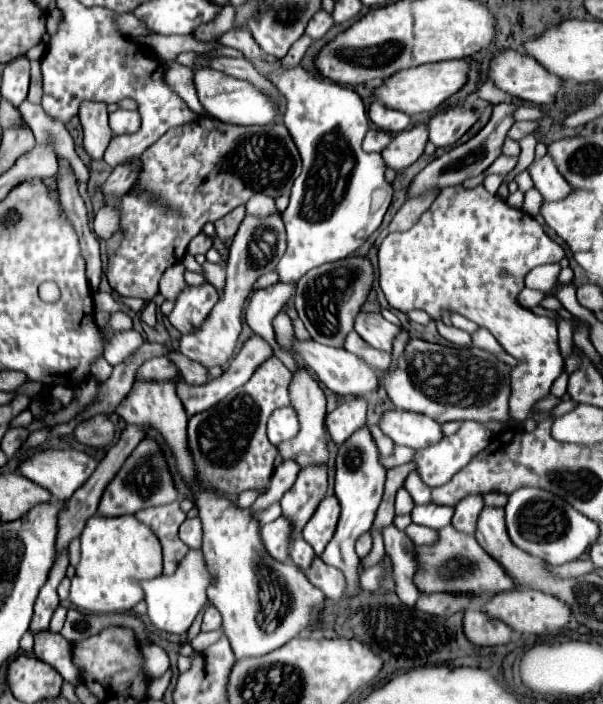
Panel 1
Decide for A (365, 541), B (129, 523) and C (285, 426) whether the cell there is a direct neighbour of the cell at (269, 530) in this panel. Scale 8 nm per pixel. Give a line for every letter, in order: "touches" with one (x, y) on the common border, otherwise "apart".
A: apart
B: apart
C: apart

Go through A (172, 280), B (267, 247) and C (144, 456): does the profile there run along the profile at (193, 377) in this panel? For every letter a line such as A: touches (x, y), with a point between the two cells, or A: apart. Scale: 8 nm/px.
A: apart
B: touches (192, 359)
C: apart

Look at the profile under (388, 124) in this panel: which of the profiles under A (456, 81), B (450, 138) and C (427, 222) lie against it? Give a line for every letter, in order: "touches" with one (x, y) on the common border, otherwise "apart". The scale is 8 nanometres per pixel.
A: touches (394, 108)
B: apart
C: apart

